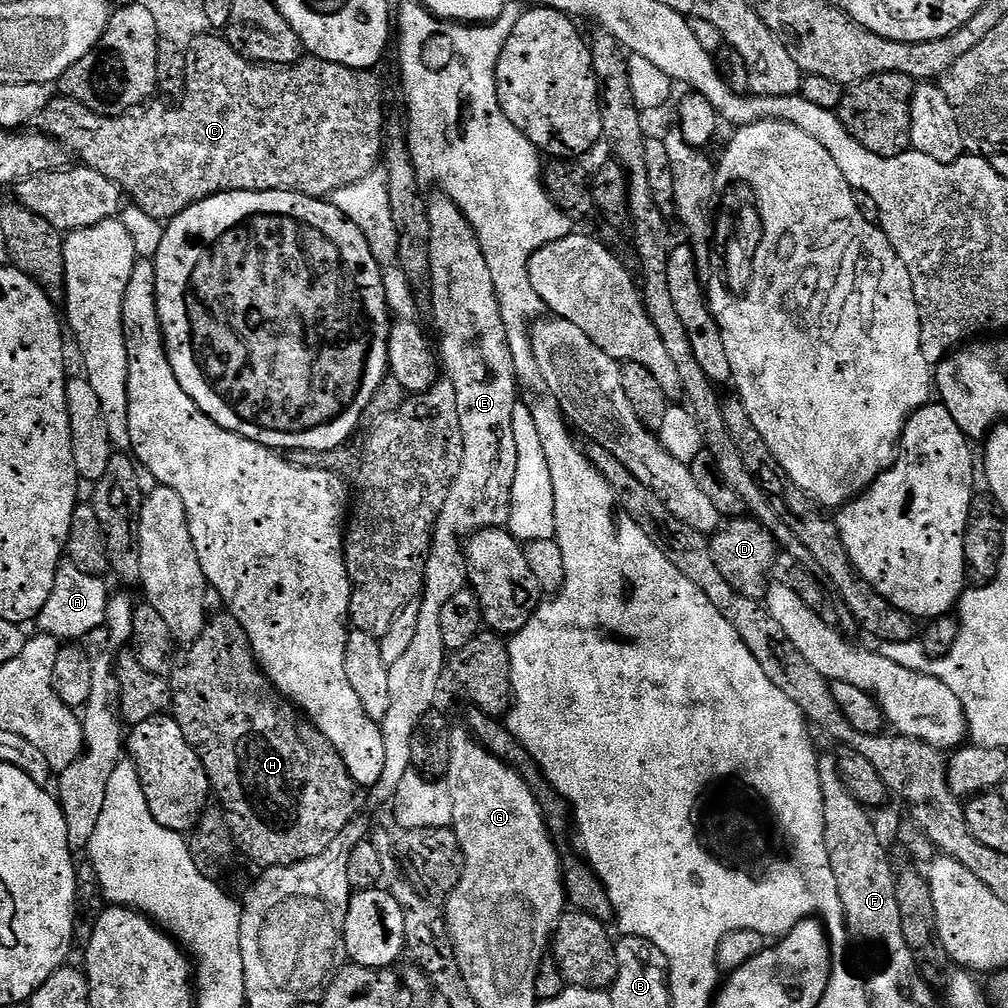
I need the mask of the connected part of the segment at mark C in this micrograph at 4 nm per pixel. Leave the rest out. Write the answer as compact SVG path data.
M208 34L203 37L195 45L196 54L194 50L194 59L190 64L190 71L187 73L187 89L184 92L182 99L179 101L180 108L152 108L153 106L145 107L143 110L137 111L135 114L121 114L118 116L104 116L100 112L95 112L94 110L82 106L82 102L77 100L71 100L69 96L61 95L59 98L54 98L48 103L48 109L44 111L42 117L42 128L47 135L51 136L53 139L60 141L67 149L78 152L81 156L83 163L89 168L98 170L102 174L109 176L113 182L120 185L124 189L125 193L130 195L130 200L137 204L146 215L152 220L161 220L161 222L167 222L172 220L178 214L182 214L182 210L186 210L190 206L194 206L198 202L202 202L206 198L211 196L217 196L220 192L291 192L293 190L300 192L304 196L315 196L317 198L328 198L331 197L332 193L342 190L346 186L358 183L359 180L367 180L373 175L372 171L376 167L381 167L382 157L386 152L386 131L384 132L384 84L375 75L377 74L372 70L365 70L362 68L347 68L342 66L338 62L326 62L319 58L302 58L296 64L290 64L287 66L273 66L271 64L261 64L247 56L244 55L241 49L235 48L232 45L231 40L225 38L220 34Z

